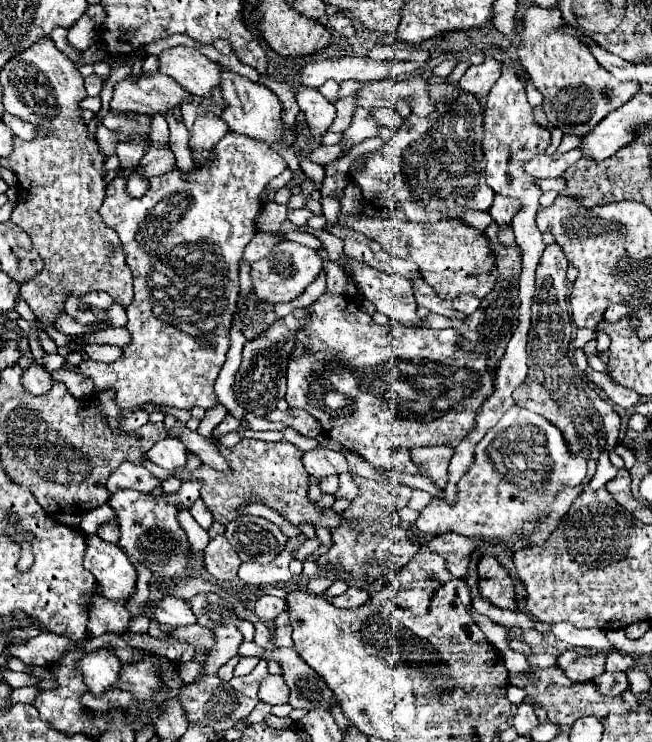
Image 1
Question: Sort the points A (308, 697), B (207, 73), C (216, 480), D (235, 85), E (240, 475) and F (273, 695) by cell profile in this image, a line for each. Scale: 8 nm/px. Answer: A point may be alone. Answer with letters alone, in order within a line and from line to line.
A
B
C E
D
F

